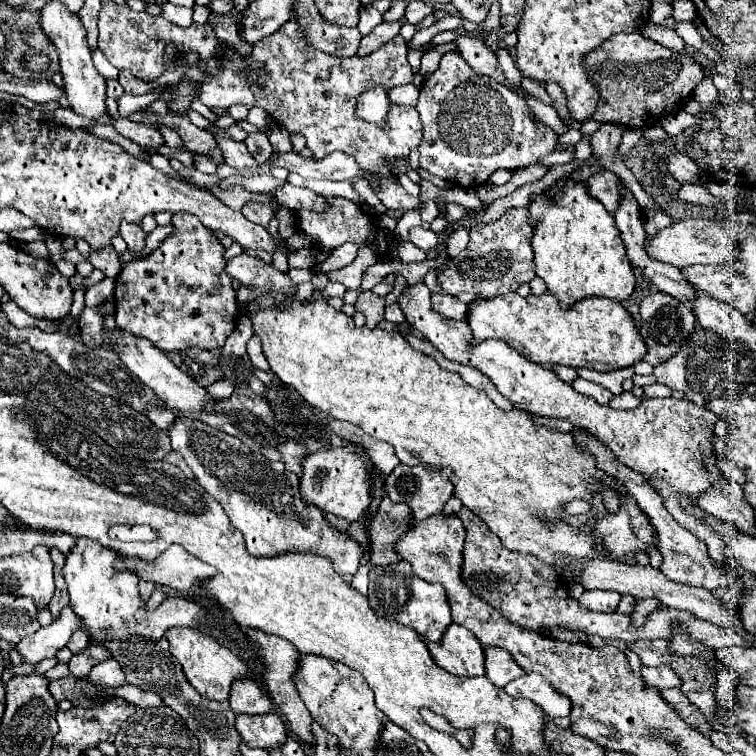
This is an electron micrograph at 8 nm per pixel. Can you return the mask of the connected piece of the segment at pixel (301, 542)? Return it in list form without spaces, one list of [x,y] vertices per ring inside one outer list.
[[[177,419],[169,429],[171,445],[183,455],[199,485],[215,497],[231,519],[231,525],[245,537],[253,557],[277,557],[281,553],[315,553],[333,561],[339,575],[353,575],[359,569],[363,547],[347,533],[331,529],[323,511],[305,505],[299,493],[299,477],[289,473],[283,461],[267,461],[251,453],[237,437],[203,425],[193,419]]]

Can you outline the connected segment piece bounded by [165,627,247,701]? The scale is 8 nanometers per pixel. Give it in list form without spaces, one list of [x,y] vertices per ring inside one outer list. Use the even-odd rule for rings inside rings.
[[[171,627],[165,633],[169,645],[171,645],[171,653],[175,655],[175,659],[181,663],[185,677],[189,679],[189,683],[203,695],[209,697],[211,701],[225,701],[229,699],[229,691],[231,691],[231,683],[235,679],[245,677],[247,667],[245,663],[231,653],[227,647],[221,647],[215,639],[211,639],[207,633],[197,631],[197,629],[183,629],[183,627]]]

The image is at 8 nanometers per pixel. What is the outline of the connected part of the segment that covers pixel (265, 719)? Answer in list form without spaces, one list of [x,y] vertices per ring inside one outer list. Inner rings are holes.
[[[277,713],[237,715],[237,731],[249,747],[281,747],[287,741],[287,729]]]

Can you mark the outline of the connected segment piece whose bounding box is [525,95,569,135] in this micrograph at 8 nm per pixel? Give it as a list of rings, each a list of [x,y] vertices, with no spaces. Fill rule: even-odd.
[[[525,95],[525,97],[527,97],[529,107],[535,111],[535,117],[539,117],[539,119],[541,119],[547,127],[551,127],[555,133],[559,133],[559,135],[567,133],[569,127],[565,127],[565,123],[559,119],[557,111],[555,111],[551,105],[541,103],[541,99],[537,99],[537,97],[533,97],[533,95]]]

